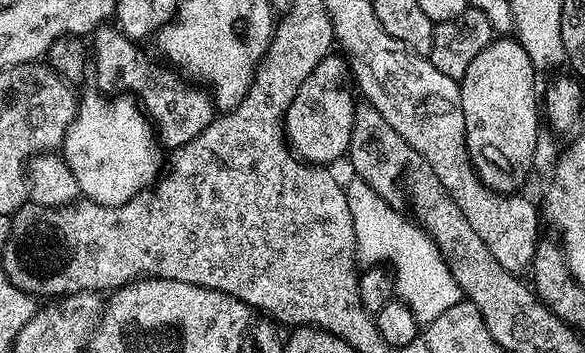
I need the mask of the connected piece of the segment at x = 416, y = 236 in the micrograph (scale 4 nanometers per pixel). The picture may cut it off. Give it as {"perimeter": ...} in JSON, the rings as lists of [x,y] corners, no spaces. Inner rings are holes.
{"perimeter":[[[358,177],[352,178],[351,183],[345,187],[346,200],[349,201],[349,213],[353,218],[356,258],[364,266],[386,265],[392,272],[395,283],[395,293],[403,303],[409,305],[410,311],[421,325],[432,323],[437,317],[445,313],[445,310],[462,300],[463,294],[456,279],[449,270],[447,262],[440,253],[438,245],[432,237],[413,219],[404,212],[399,212],[383,198],[374,193],[366,181]]]}

